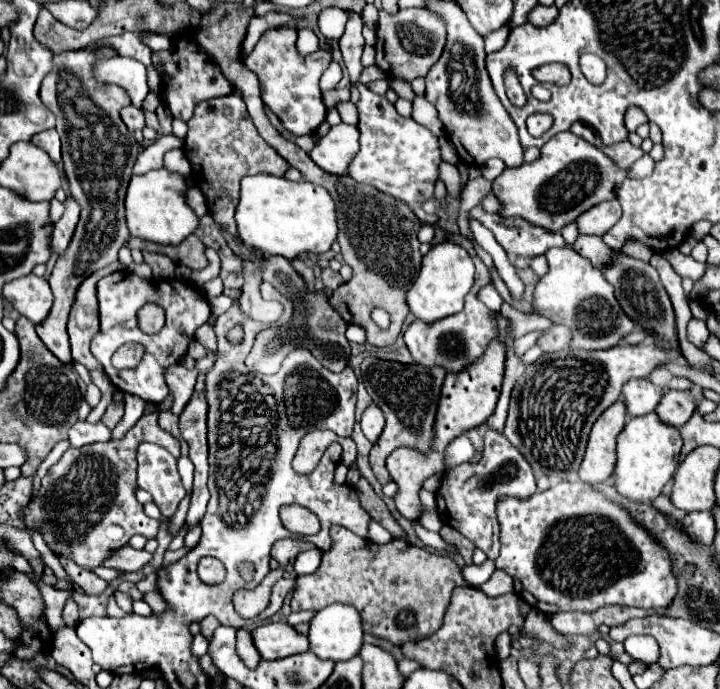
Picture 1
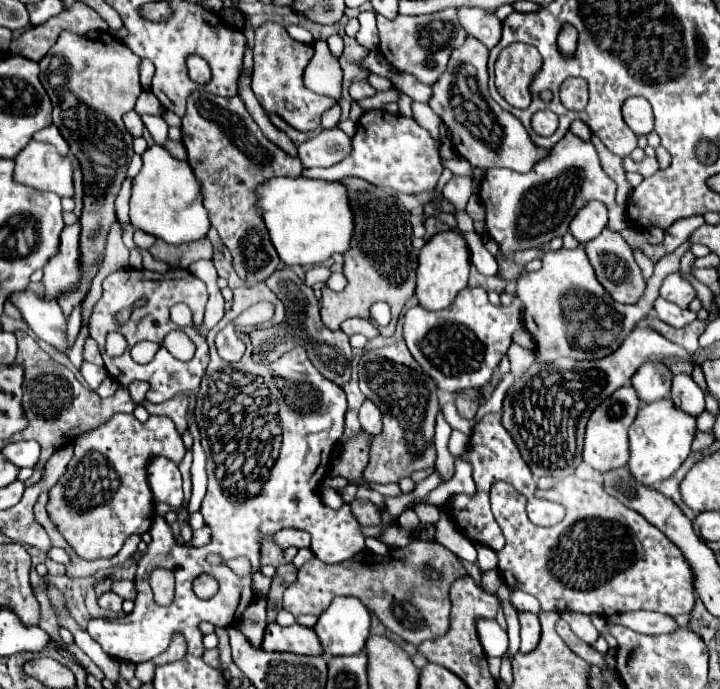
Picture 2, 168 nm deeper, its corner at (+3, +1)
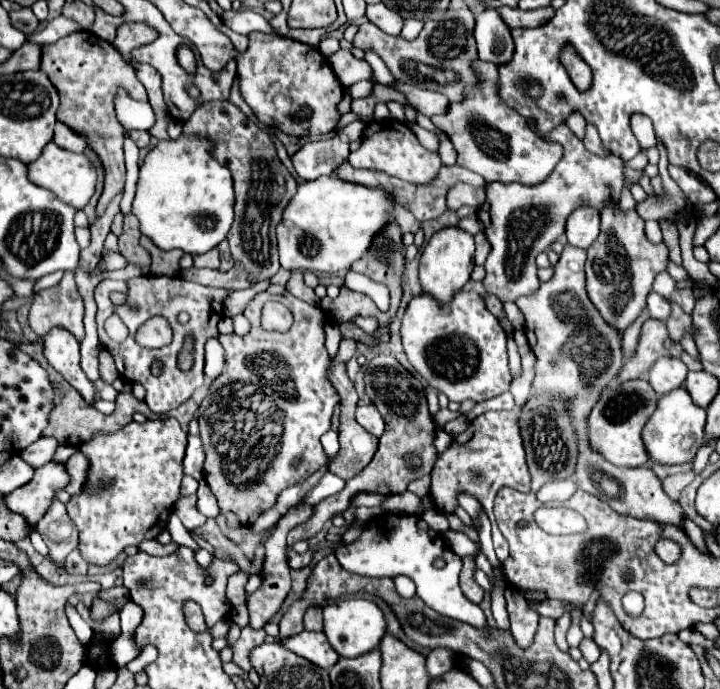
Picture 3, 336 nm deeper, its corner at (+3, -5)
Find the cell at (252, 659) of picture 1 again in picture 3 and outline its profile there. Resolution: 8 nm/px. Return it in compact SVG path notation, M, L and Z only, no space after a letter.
M314 505L292 507L284 517L280 518L274 535L268 539L268 543L266 543L266 559L264 559L264 573L262 573L264 581L262 581L260 589L256 589L252 595L248 595L248 601L246 601L246 605L248 605L248 615L250 615L248 625L250 625L252 629L262 629L262 627L268 623L268 619L280 609L282 601L286 599L286 595L288 595L288 591L290 591L290 571L288 571L288 561L286 561L285 550L287 548L286 538L288 531L290 531L292 527L306 522L311 517L312 513L314 513Z

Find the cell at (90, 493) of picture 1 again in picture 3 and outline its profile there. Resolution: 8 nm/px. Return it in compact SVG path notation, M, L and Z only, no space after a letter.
M172 417L146 421L144 425L132 421L116 433L94 433L92 441L86 441L78 449L88 457L90 467L82 493L72 495L66 509L78 527L78 551L86 563L110 565L128 545L140 545L144 539L154 539L166 527L172 505L180 497L186 433Z

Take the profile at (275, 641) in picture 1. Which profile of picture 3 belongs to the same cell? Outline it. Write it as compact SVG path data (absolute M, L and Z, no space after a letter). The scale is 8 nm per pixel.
M302 631L296 637L282 639L280 645L286 645L286 649L290 649L292 653L298 653L300 657L304 657L304 659L308 659L324 669L332 667L338 661L338 653L332 651L324 633Z

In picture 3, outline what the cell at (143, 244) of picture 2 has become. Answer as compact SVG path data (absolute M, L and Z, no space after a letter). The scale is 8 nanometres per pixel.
M140 237L140 245L144 247L144 249L148 249L151 255L151 266L150 273L156 276L177 276L179 274L179 261L183 256L184 252L179 249L174 249L170 251L162 251L162 249L158 249L148 237Z

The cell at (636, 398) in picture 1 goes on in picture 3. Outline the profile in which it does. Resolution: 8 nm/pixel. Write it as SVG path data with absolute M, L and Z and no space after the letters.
M662 357L660 361L656 361L652 365L652 369L648 373L648 383L652 385L656 395L662 397L664 393L670 393L672 389L682 387L686 373L688 373L688 369L680 359Z

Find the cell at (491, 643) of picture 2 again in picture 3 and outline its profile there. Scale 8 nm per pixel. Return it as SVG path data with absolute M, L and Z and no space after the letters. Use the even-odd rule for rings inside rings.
M388 513L382 517L376 517L368 521L368 527L364 533L350 543L348 547L342 547L336 551L336 559L346 571L366 575L366 577L394 577L394 575L406 575L416 583L420 599L440 615L470 623L472 627L484 627L488 629L484 611L470 603L460 585L458 585L458 575L462 569L462 559L454 555L446 541L442 539L440 533L432 531L422 517L416 515L396 515ZM444 559L446 567L436 569L434 561Z

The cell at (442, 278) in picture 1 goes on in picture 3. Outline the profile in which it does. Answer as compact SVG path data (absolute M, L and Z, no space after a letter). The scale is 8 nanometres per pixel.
M444 227L432 235L420 255L422 291L438 303L448 303L468 283L474 267L474 237L458 227Z

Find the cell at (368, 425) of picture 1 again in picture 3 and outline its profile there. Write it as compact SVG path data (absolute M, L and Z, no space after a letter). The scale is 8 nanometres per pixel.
M364 405L356 409L356 421L374 437L380 437L384 433L384 421L374 405Z

